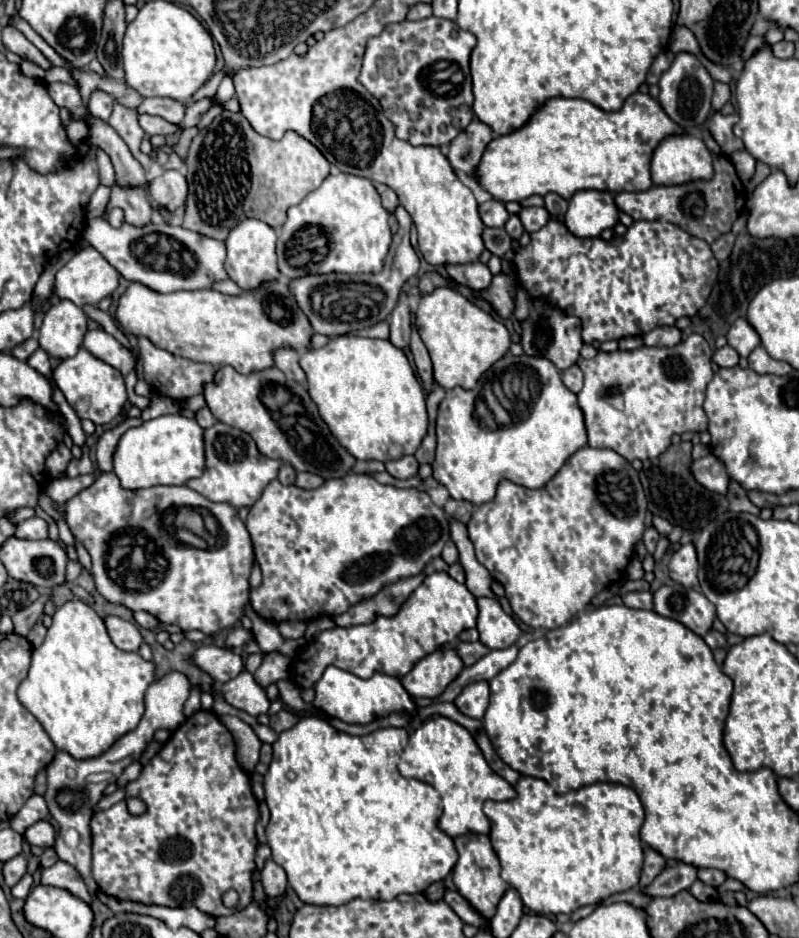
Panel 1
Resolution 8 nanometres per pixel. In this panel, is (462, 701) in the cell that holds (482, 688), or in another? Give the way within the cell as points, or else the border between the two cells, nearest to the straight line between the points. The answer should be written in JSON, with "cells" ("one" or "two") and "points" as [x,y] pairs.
{"cells":"one","points":[[462,700]]}

